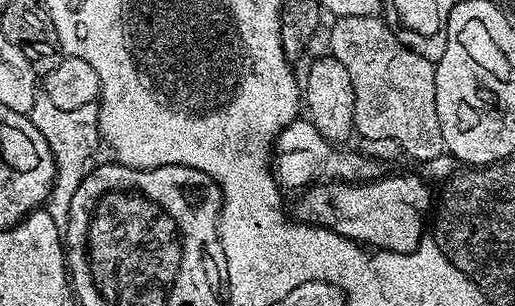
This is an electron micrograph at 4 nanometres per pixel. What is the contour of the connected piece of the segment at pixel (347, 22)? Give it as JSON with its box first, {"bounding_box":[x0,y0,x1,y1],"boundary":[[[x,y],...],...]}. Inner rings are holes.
{"bounding_box":[328,16,446,162],"boundary":[[[339,16],[329,28],[328,51],[351,74],[351,86],[355,90],[355,114],[353,126],[356,135],[365,140],[394,140],[413,160],[424,162],[446,155],[443,130],[439,130],[439,114],[435,110],[434,61],[415,54],[401,44],[401,38],[392,27],[375,16]]]}

